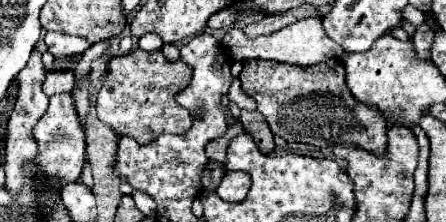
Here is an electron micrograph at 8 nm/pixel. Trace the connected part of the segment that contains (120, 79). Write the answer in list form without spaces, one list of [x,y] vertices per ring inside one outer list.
[[[140,48],[116,56],[108,62],[106,80],[96,98],[96,112],[102,122],[106,122],[116,134],[132,136],[140,144],[148,144],[162,132],[184,134],[192,128],[196,112],[180,106],[174,98],[192,80],[192,68],[182,60],[170,62],[164,58],[162,50],[144,52]]]

